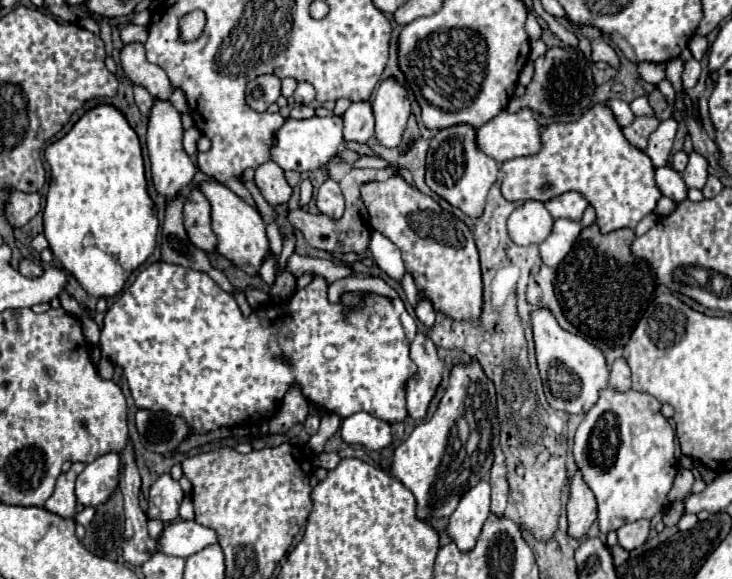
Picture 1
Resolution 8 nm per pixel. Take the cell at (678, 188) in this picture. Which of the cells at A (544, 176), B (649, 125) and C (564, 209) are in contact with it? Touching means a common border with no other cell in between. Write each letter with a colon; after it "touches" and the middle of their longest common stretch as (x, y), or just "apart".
A: touches (655, 183)
B: apart
C: apart

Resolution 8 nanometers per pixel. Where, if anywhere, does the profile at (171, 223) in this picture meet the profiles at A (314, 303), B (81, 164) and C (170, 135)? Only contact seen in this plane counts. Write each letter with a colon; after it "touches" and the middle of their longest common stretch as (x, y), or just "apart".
A: touches (200, 270)
B: touches (159, 234)
C: touches (177, 194)

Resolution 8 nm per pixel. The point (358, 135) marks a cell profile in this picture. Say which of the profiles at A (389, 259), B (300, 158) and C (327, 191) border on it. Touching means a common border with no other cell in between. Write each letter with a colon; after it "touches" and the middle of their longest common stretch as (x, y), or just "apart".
A: apart
B: touches (343, 129)
C: apart

